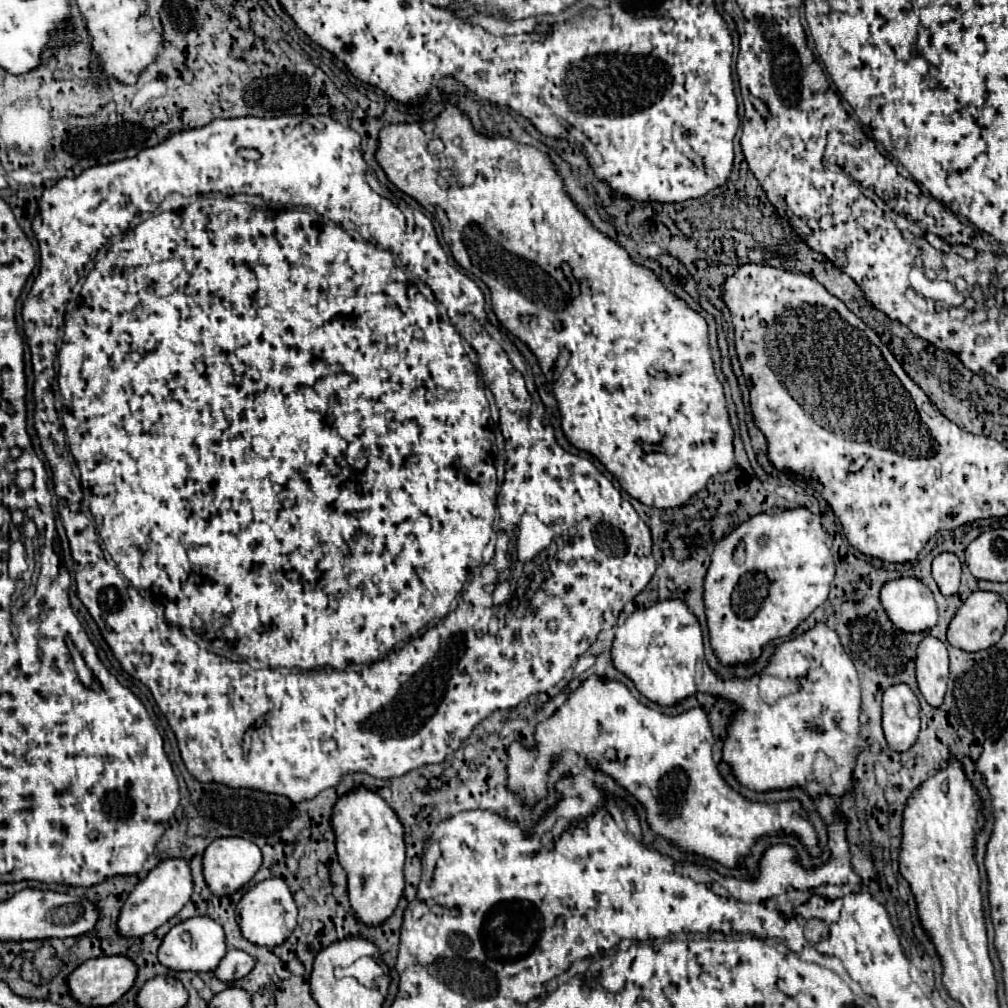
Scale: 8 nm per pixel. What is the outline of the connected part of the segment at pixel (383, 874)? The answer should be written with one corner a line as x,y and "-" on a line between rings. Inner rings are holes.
358,785
344,793
332,811
338,861
348,873
348,895
356,917
368,925
380,925
396,909
404,891
404,827
394,809
376,793

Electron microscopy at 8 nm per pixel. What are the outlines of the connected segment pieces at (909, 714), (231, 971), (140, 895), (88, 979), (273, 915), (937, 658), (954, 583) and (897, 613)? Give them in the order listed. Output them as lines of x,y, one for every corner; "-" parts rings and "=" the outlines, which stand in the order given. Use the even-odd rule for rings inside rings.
906,683
892,685
884,691
882,727
894,751
906,751
914,745
920,731
920,703
=
228,949
228,953
224,955
224,959
220,961
220,965
216,967
216,977
222,981
236,981
242,979
244,975
248,975
254,969
254,957
246,955
246,951
238,951
238,949
=
164,859
146,875
142,883
134,887
134,891
126,899
118,919
118,931
130,937
142,937
146,933
152,933
168,919
172,919
190,901
192,891
194,891
194,879
188,863
184,859
=
110,955
110,957
98,957
98,959
88,959
82,963
70,977
68,977
68,987
70,995
84,1005
114,1005
124,993
130,991
134,985
134,979
138,975
138,967
134,967
132,959
126,959
126,955
=
272,877
266,881
256,883
238,903
236,907
238,913
238,923
242,929
242,935
256,943
256,945
266,945
266,947
276,947
280,943
286,941
286,937
294,931
296,927
296,915
298,915
298,907
292,899
292,893
288,889
288,885
284,883
284,879
=
926,635
920,641
916,649
916,677
924,699
932,707
942,705
948,683
948,651
940,639
=
940,553
932,561
932,577
942,595
954,595
960,587
960,559
954,553
=
900,577
886,581
880,589
880,601
890,621
902,631
924,631
938,621
934,595
920,579

